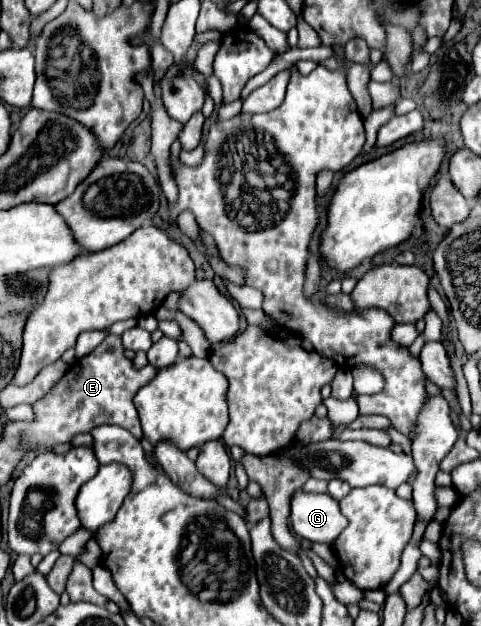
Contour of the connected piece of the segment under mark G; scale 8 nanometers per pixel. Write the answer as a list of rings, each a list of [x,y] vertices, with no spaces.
[[[300,490],[294,494],[290,508],[294,532],[310,542],[332,546],[348,524],[338,502],[328,494],[308,494]]]

